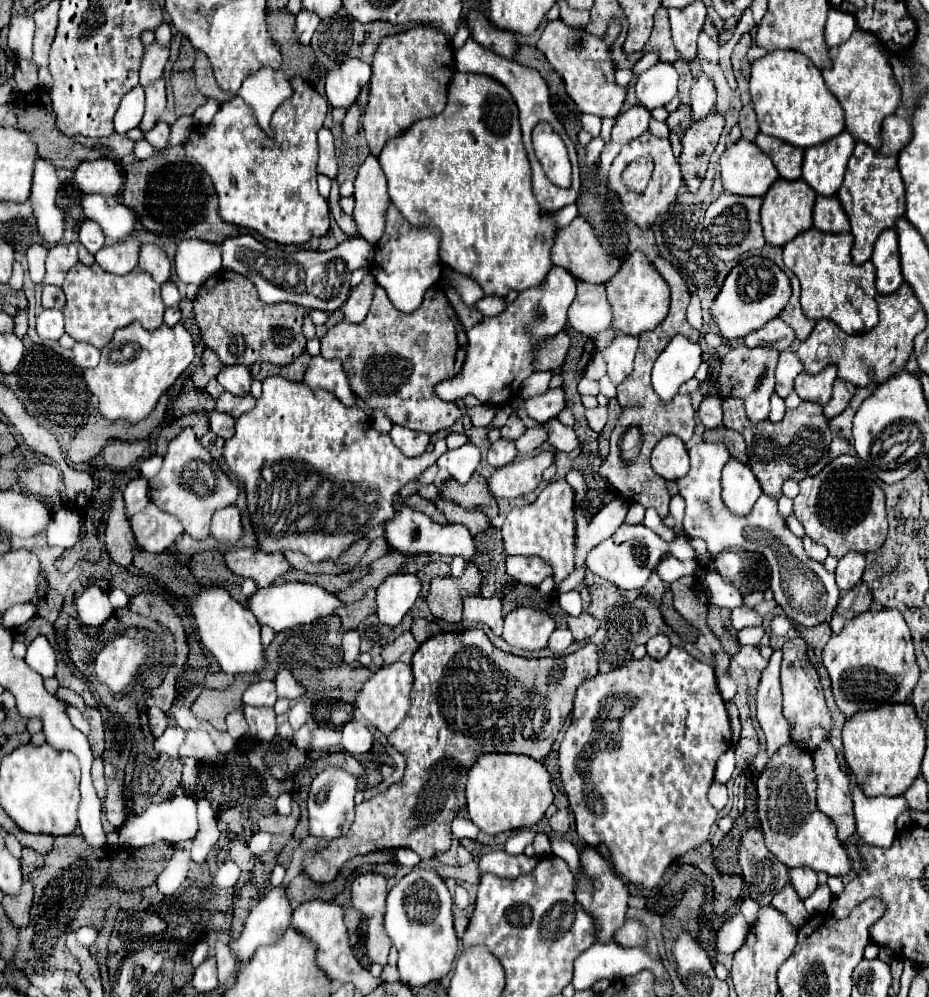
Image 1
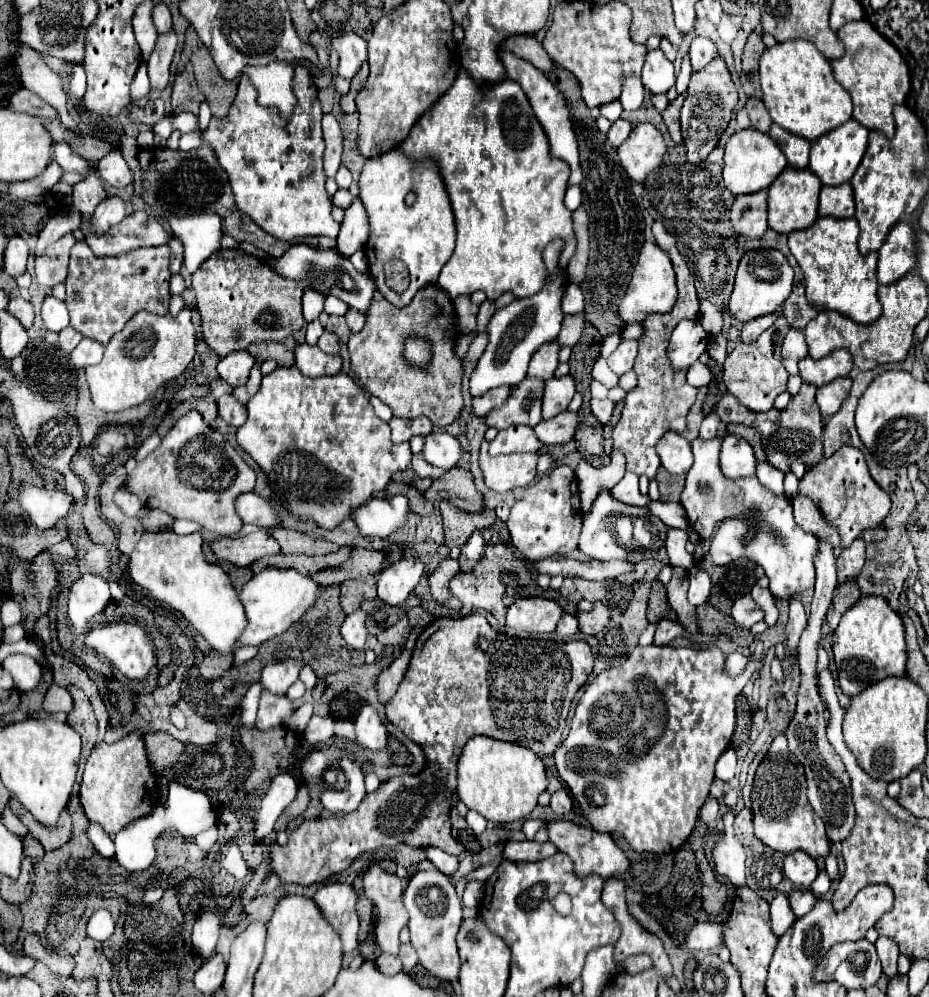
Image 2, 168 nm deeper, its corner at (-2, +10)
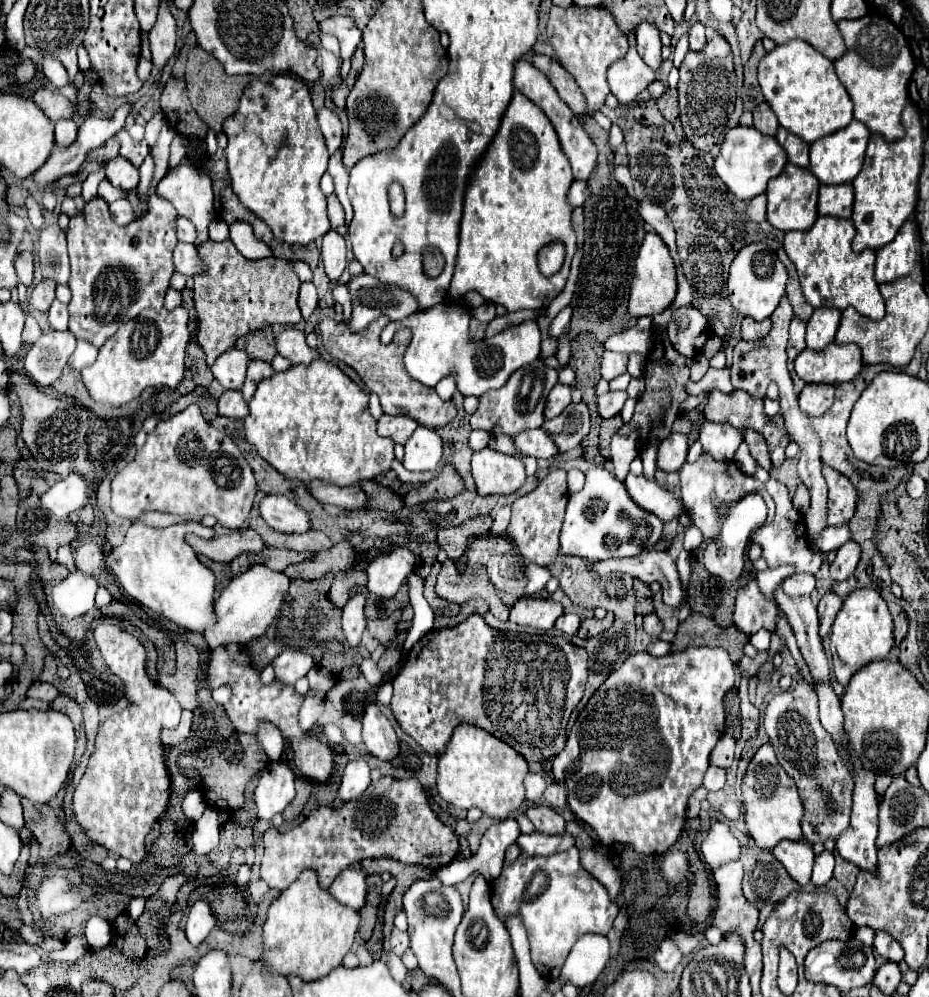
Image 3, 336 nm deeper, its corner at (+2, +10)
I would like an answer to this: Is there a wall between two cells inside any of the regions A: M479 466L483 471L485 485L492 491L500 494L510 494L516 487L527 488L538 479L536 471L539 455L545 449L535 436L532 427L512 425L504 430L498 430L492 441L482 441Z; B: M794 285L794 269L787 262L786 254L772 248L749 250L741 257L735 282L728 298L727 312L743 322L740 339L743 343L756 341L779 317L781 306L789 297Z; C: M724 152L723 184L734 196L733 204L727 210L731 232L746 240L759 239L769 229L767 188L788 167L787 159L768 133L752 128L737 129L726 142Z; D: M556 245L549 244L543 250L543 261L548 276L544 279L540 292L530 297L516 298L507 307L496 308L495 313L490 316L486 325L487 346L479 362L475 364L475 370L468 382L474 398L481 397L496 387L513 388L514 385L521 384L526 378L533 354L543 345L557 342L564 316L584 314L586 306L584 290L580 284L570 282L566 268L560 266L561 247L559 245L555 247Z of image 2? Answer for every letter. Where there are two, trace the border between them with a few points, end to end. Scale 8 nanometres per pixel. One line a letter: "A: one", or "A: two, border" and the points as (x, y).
A: two, border (489, 442), (487, 444), (487, 451), (491, 455), (540, 452)
B: two, border (779, 312), (762, 314), (747, 320), (743, 324)
C: two, border (766, 190), (761, 189), (734, 196)
D: two, border (570, 282), (561, 299), (561, 310), (564, 315)

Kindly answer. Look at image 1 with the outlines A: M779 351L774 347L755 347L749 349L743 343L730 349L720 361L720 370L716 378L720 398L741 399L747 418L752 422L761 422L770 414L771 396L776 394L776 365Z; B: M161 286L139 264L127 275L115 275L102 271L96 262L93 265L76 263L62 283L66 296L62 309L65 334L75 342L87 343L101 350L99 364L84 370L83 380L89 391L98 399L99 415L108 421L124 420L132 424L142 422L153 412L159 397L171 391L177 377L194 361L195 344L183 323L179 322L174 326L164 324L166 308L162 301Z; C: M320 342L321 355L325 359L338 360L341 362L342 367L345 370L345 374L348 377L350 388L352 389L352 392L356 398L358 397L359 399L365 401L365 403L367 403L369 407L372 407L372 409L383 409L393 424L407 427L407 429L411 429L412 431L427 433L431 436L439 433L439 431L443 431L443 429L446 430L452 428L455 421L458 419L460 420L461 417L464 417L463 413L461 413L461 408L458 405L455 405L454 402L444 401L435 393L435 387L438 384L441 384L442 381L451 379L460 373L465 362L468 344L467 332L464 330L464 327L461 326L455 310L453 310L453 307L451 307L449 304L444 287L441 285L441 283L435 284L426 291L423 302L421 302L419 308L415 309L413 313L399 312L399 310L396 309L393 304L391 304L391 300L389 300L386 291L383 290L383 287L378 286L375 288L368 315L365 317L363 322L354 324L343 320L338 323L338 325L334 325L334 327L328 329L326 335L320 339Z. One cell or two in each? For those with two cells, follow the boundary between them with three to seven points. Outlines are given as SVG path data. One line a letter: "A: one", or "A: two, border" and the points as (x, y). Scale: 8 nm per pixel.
A: one
B: two, border (163, 324), (149, 330), (133, 321), (118, 328), (109, 342), (99, 349)
C: one

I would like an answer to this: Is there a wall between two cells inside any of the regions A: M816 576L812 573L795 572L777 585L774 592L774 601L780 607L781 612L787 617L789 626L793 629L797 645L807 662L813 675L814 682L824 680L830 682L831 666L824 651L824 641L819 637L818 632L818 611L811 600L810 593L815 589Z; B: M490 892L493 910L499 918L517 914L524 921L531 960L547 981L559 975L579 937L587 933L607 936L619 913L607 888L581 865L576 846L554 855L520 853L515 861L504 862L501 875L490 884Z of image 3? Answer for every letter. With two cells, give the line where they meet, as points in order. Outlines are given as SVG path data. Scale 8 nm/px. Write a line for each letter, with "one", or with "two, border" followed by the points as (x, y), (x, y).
A: two, border (782, 583), (781, 587), (789, 595), (809, 595)
B: one

